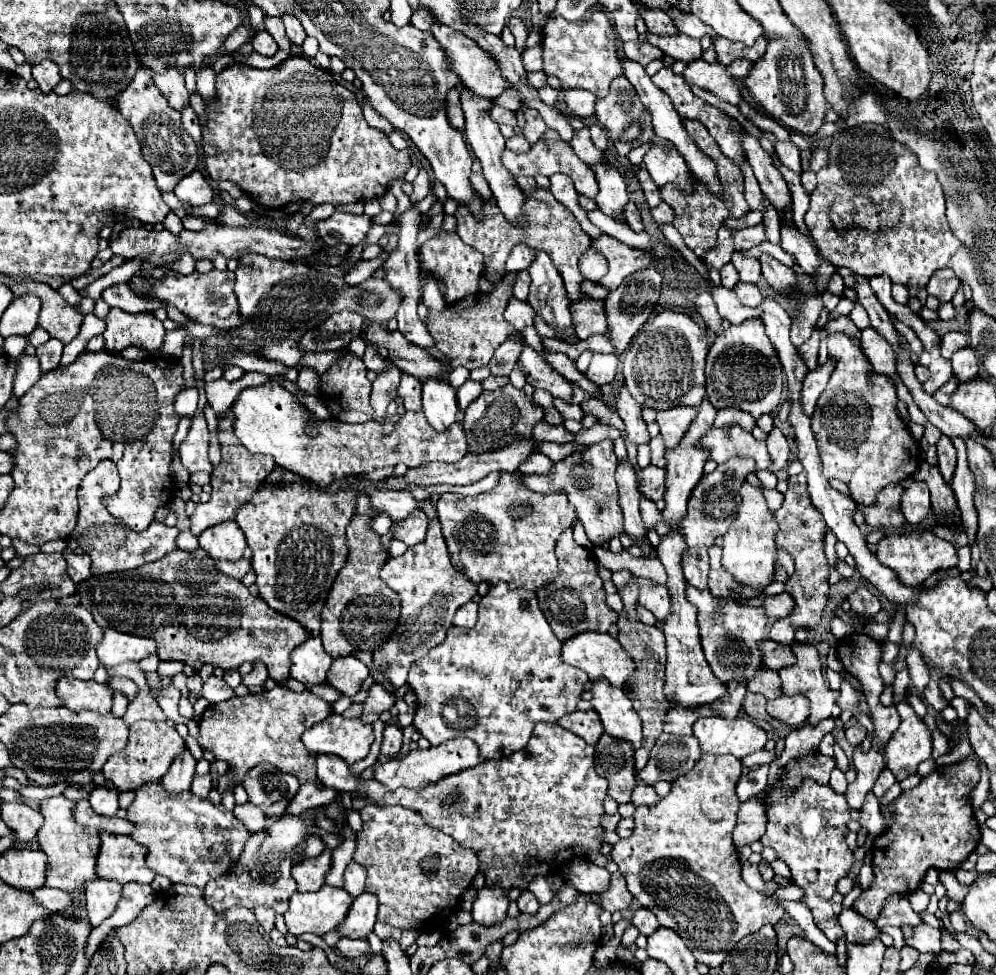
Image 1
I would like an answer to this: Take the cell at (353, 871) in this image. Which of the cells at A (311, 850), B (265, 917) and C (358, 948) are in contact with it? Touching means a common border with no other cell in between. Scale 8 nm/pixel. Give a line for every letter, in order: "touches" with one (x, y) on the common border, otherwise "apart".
A: apart
B: apart
C: apart

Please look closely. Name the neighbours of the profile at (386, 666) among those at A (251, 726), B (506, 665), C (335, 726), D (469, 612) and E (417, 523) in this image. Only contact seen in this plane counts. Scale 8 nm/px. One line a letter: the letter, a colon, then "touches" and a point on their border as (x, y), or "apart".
A: apart
B: touches (426, 651)
C: apart
D: touches (458, 609)
E: touches (424, 535)

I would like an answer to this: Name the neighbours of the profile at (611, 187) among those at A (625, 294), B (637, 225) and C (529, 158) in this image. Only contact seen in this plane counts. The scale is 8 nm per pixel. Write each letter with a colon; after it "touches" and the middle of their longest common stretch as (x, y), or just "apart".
A: apart
B: touches (622, 211)
C: touches (596, 181)

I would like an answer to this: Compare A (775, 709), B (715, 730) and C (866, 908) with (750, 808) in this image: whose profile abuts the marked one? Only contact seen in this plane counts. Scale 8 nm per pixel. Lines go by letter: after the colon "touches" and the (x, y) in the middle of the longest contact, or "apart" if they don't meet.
A: apart
B: apart
C: apart

